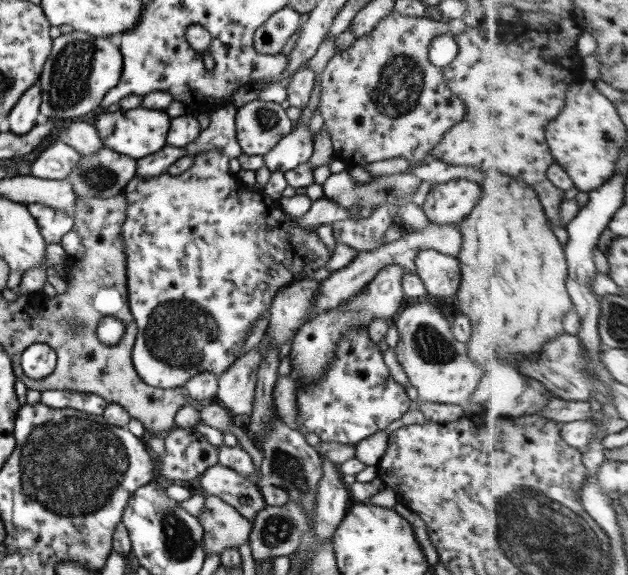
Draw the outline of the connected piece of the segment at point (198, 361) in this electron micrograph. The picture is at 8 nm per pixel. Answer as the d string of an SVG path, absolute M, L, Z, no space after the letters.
M207 151L194 155L191 167L181 174L170 175L161 173L157 176L139 178L134 175L121 192L127 202L126 215L121 224L123 251L126 252L126 289L127 304L134 318L137 335L131 349L131 362L136 375L147 385L155 388L182 387L187 379L203 371L211 371L219 376L239 356L239 350L244 344L245 331L249 325L255 325L262 315L267 316L269 305L277 290L291 285L301 279L310 279L312 273L322 268L330 258L329 252L320 239L313 233L305 233L298 228L296 217L287 215L281 208L278 200L271 200L261 194L251 180L251 172L238 170L231 173L227 168L229 157L221 151Z

